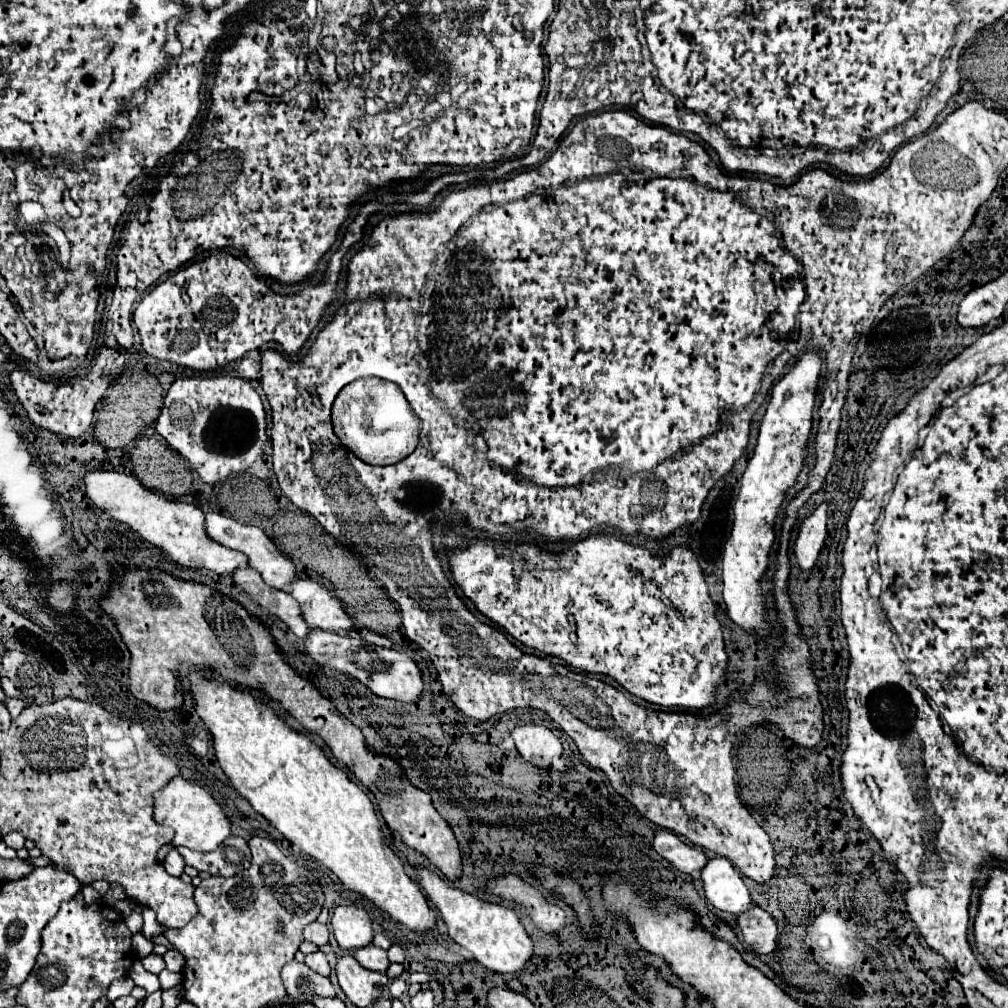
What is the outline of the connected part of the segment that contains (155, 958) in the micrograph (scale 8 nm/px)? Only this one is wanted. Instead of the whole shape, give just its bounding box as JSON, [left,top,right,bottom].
[140,954,164,974]

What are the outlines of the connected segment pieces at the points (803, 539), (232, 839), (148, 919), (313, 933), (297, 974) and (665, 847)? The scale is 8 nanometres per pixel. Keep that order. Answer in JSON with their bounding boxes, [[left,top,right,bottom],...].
[[794,502,828,572],[176,836,248,876],[142,908,164,942],[304,922,328,946],[282,964,336,1002],[654,830,706,878]]

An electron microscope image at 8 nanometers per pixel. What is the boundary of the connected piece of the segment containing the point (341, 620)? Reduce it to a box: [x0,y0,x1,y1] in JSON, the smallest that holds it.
[290,578,354,630]

